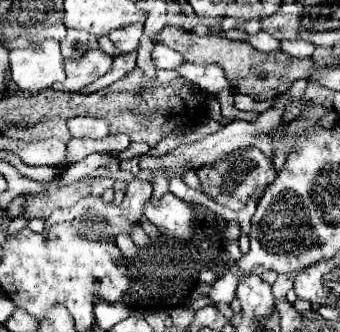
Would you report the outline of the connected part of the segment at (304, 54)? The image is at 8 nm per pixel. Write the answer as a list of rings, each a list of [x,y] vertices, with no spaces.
[[[282,40],[282,50],[296,58],[310,58],[314,52],[314,44],[306,40]]]

